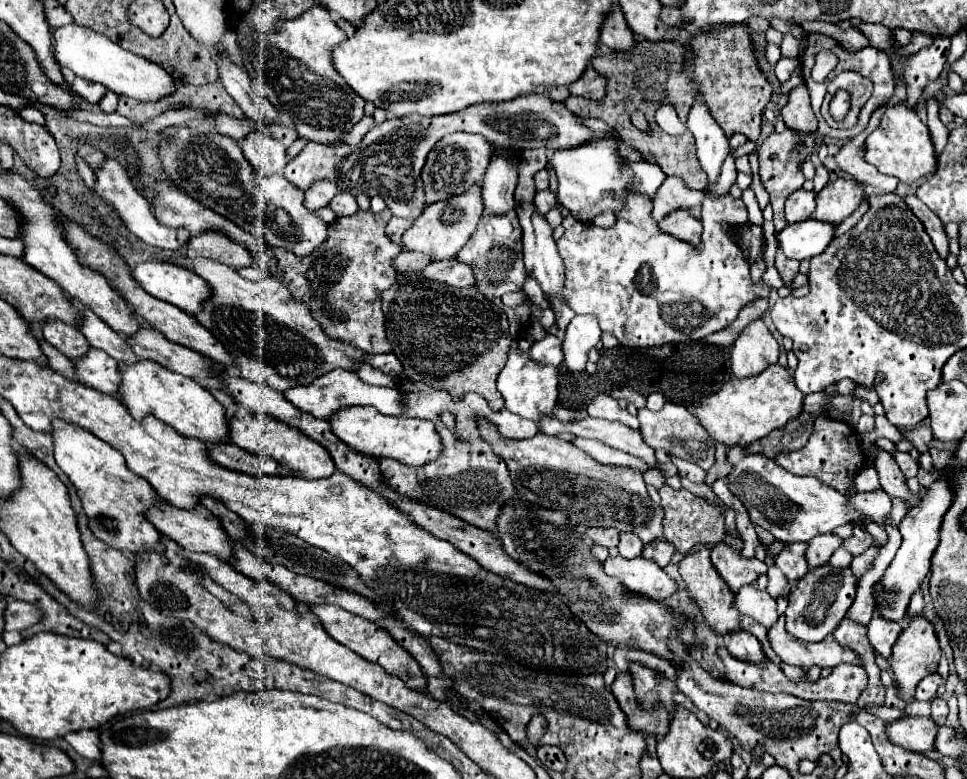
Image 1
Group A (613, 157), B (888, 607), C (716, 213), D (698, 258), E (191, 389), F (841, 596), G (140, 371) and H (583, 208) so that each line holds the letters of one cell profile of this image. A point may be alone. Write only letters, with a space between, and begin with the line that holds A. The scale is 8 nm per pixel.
A H
B
C D
E G
F

